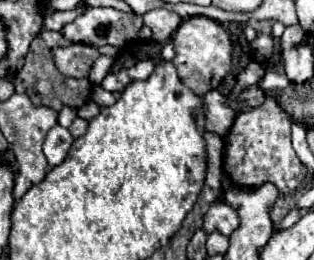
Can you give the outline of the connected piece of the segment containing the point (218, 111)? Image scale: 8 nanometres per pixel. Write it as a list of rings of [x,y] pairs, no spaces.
[[[216,89],[208,91],[206,95],[202,95],[206,107],[208,107],[208,115],[206,115],[206,131],[218,133],[220,137],[228,133],[228,129],[234,121],[234,111],[230,105],[226,103],[225,97],[222,97]]]

